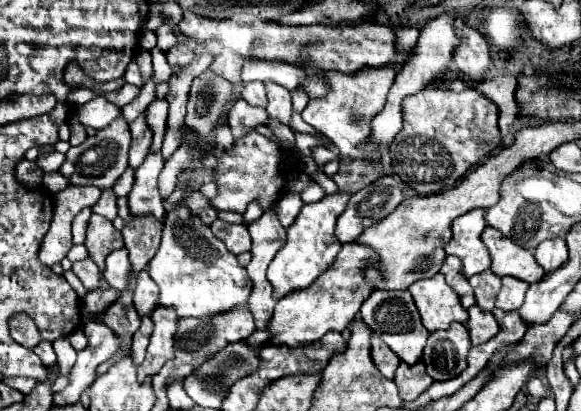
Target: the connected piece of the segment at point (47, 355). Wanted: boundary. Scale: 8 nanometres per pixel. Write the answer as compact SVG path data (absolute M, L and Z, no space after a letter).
M42 340L42 342L34 348L34 352L38 354L38 358L42 360L42 364L44 364L44 366L54 366L54 364L56 364L56 354L54 354L52 342Z

